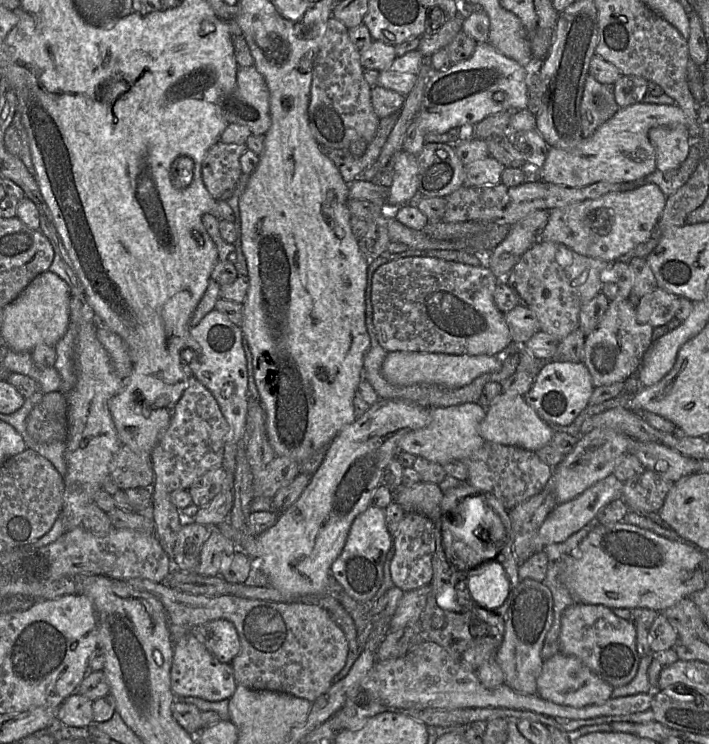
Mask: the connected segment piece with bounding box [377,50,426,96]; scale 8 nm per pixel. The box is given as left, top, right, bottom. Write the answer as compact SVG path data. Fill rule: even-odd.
M418 50L396 57L388 69L379 72L377 85L407 96L417 81L425 59Z

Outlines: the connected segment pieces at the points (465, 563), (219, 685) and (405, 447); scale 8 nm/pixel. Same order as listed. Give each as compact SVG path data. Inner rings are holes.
M478 499L462 501L456 514L458 515L457 522L454 522L455 516L451 515L448 521L442 523L440 530L444 552L451 564L462 571L470 571L495 560L506 541L506 529L499 516ZM471 510L477 511L477 514Z
M193 631L174 643L170 671L171 690L175 697L198 697L207 701L229 700L236 690L236 681L230 663L218 661L195 637Z
M478 402L431 408L429 424L404 434L398 442L398 450L422 456L440 465L453 460L464 460L486 442L479 432L479 425L486 415L486 409Z

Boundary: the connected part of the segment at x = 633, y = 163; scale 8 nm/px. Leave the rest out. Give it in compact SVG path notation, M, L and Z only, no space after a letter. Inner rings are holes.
M636 103L620 108L612 118L602 124L591 136L583 138L570 149L550 148L544 165L538 169L538 180L560 186L581 188L597 182L627 183L643 178L656 170L656 153L648 133L651 128L661 125L686 125L688 119L677 105Z

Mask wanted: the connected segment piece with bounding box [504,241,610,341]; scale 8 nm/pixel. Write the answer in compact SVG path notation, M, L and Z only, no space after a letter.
M539 241L530 247L504 278L519 305L527 306L537 316L540 330L560 341L579 328L582 307L602 291L601 272L610 262L587 257L564 244Z

